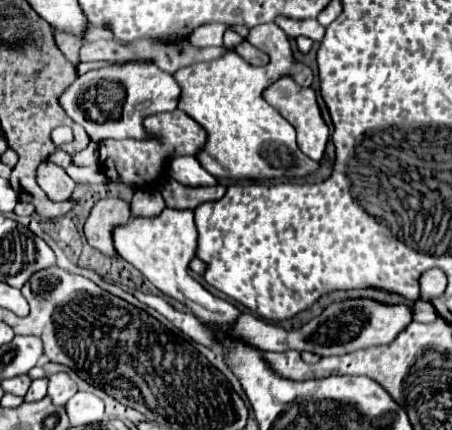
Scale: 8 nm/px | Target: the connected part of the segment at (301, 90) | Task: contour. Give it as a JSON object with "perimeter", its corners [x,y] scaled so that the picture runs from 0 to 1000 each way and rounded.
{"perimeter":[[[624,179],[615,184],[611,193],[602,193],[597,202],[588,202],[584,221],[580,221],[602,249],[611,249],[655,300],[659,309],[659,342],[690,370],[690,374],[708,374],[712,360],[717,360],[717,347],[721,347],[721,328],[726,328],[726,295],[712,277],[712,263],[708,263],[708,249],[704,249],[704,235],[699,235],[699,216],[690,202],[668,202],[659,198],[646,179]]]}

